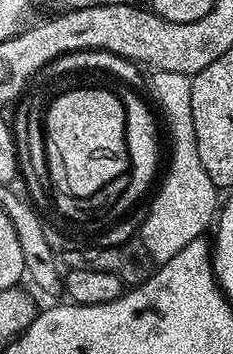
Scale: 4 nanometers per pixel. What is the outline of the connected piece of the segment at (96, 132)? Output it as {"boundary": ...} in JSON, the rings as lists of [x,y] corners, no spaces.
{"boundary":[[[76,87],[73,91],[64,91],[52,104],[45,110],[42,115],[43,131],[51,150],[56,150],[56,155],[60,158],[60,163],[64,166],[64,184],[66,190],[74,197],[88,198],[91,194],[102,189],[107,182],[114,181],[120,174],[128,170],[128,146],[126,145],[126,125],[124,124],[124,100],[119,94],[115,95],[112,91],[107,91],[104,87]]]}

